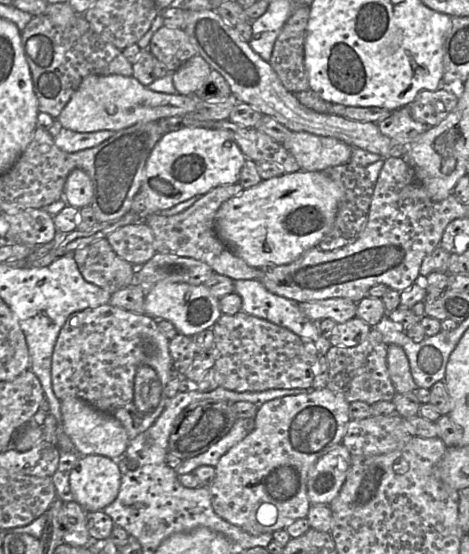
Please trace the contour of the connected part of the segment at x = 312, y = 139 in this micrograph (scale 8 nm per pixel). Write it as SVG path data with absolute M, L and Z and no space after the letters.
M292 131L282 145L294 156L299 171L323 171L348 163L352 147L332 137Z

